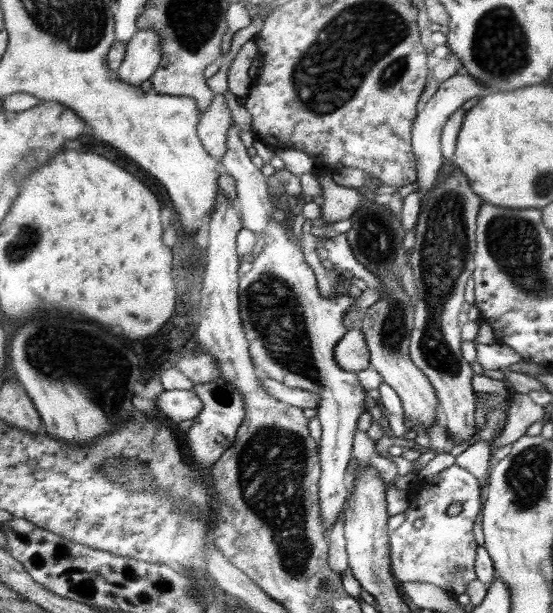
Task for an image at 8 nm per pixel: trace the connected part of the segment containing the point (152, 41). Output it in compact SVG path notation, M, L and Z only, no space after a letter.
M138 28L128 41L124 60L115 72L122 82L140 85L148 80L158 68L162 58L160 37L151 28Z

